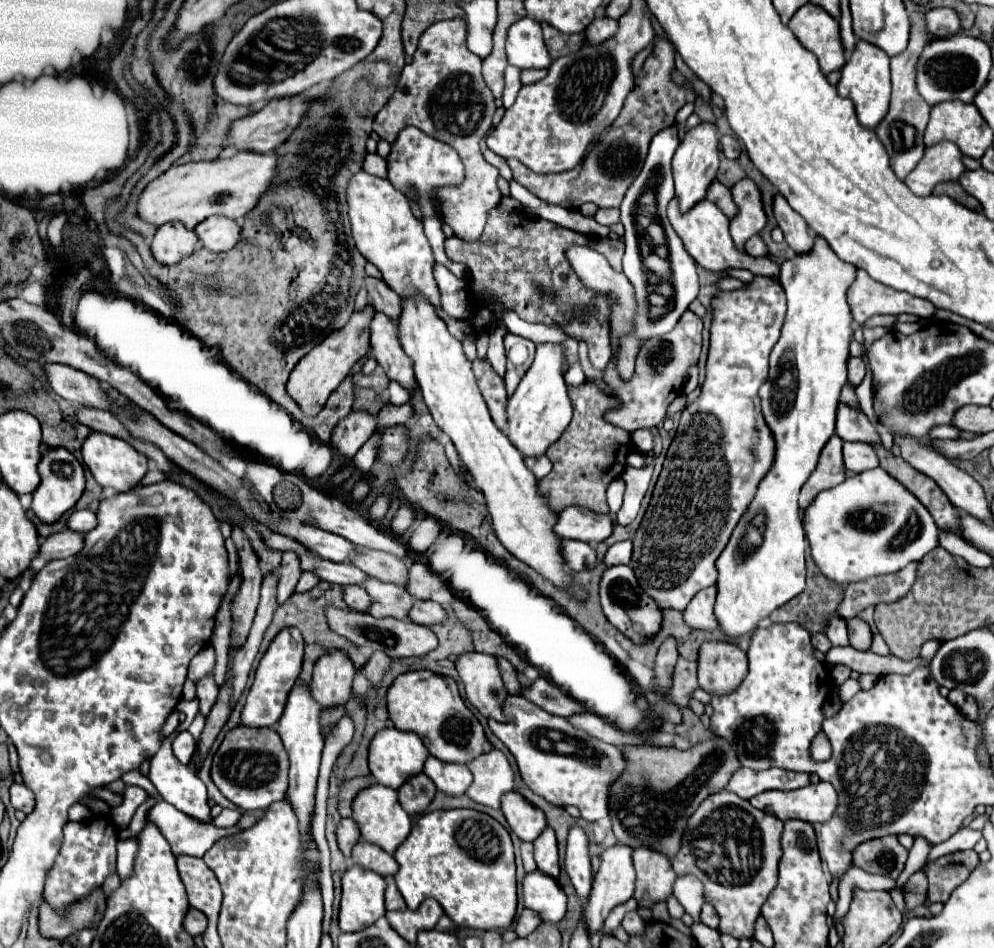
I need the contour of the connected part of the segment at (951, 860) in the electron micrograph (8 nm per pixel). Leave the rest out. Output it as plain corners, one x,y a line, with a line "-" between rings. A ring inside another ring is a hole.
958,850
928,862
922,868
930,882
928,902
946,902
952,890
968,878
976,862
978,862
978,854
974,850

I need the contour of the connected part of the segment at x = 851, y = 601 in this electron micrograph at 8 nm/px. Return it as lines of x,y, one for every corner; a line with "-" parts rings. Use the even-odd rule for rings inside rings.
912,562
896,574
876,576
872,580
866,580
864,584
850,584
844,592
844,600
840,602
836,614
850,620
868,606
900,600
912,588
916,572
918,572
918,562

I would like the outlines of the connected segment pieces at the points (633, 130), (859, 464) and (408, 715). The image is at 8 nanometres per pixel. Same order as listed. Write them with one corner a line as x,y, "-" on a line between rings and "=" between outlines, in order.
656,36
654,50
650,58
646,58
642,72
636,78
636,86
628,94
620,116
594,140
592,148
586,152
586,158
568,172
548,176
532,172
518,160
508,160
514,180
540,200
568,210
578,210
584,202
594,202
598,208
618,208
626,190
636,178
636,172
640,172
640,164
646,160
652,136
668,126
674,126
676,112
684,104
696,100
696,92
690,86
680,86
672,80
674,68
674,46
666,38
=
844,442
844,464
852,472
864,472
878,466
878,456
866,442
=
430,670
400,674
388,688
388,712
394,728
400,732
416,732
434,758
468,764
482,754
482,746
486,742
484,728
460,698
454,678
440,676

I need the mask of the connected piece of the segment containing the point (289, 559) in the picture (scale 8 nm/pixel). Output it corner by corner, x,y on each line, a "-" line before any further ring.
284,552
282,564
280,564
278,602
284,602
284,600
288,600
288,596
294,594
294,588
296,588
296,584
298,584
300,574
302,574
300,556
296,556
296,552

